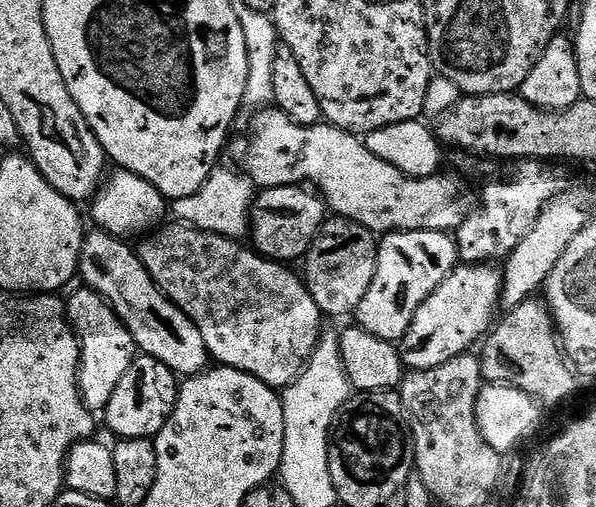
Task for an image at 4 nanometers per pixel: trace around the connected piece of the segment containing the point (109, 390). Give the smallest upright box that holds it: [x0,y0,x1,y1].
[66,286,138,414]

